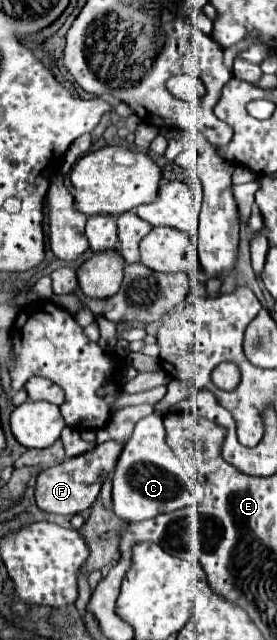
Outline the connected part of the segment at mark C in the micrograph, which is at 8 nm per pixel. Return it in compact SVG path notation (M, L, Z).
M150 414L142 418L130 440L126 442L112 476L112 504L114 514L126 522L140 522L156 518L158 514L174 512L192 506L202 498L202 486L184 476L184 468L166 444L162 416Z

